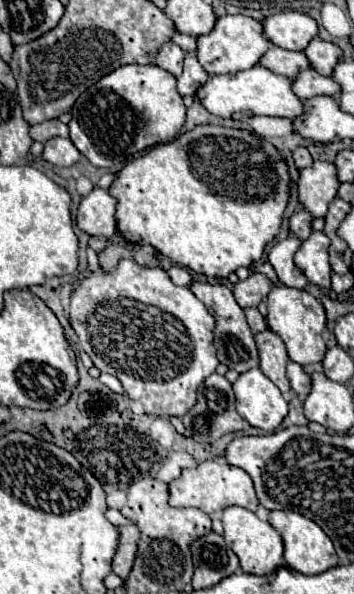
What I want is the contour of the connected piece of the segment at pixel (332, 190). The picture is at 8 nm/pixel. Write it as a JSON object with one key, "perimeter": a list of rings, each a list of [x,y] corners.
{"perimeter":[[[316,160],[310,168],[304,168],[300,172],[298,182],[298,196],[300,204],[306,206],[314,214],[314,218],[320,218],[328,212],[328,204],[338,194],[338,170],[332,162],[320,162]]]}

